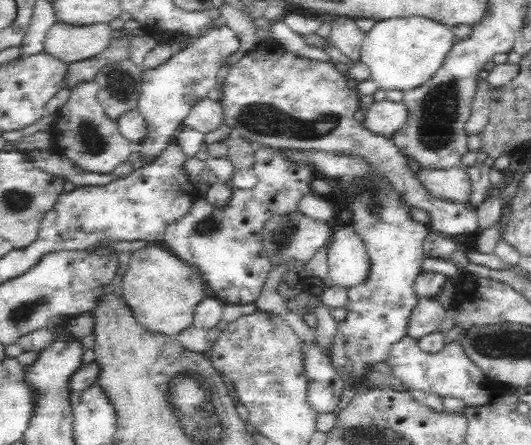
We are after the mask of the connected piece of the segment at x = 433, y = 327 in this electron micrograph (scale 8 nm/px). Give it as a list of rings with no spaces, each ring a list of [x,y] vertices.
[[[418,297],[409,316],[407,335],[419,339],[421,336],[442,330],[442,322],[448,315],[436,297]]]

